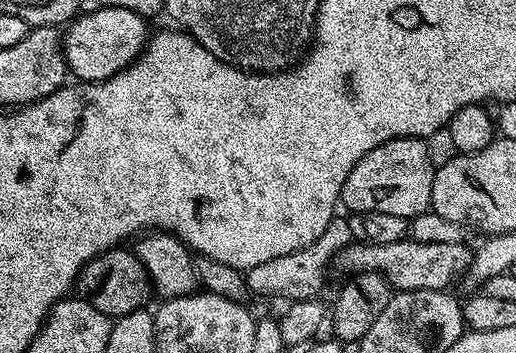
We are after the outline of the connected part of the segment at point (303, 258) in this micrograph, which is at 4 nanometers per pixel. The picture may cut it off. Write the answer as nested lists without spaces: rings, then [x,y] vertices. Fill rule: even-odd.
[[[341,214],[333,216],[323,230],[323,236],[312,241],[307,248],[288,253],[287,256],[275,257],[264,264],[256,265],[255,268],[246,271],[246,289],[251,293],[261,296],[279,296],[287,300],[300,302],[303,299],[316,297],[316,294],[324,280],[327,268],[334,263],[336,256],[341,253],[343,247],[352,242],[351,230],[348,217]]]

